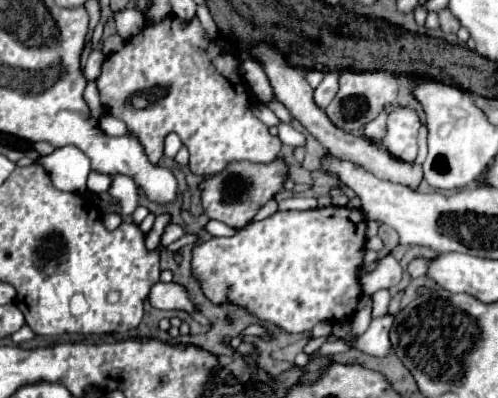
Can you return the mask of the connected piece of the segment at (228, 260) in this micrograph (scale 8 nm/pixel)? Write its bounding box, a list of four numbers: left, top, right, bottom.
[191,205,367,333]

